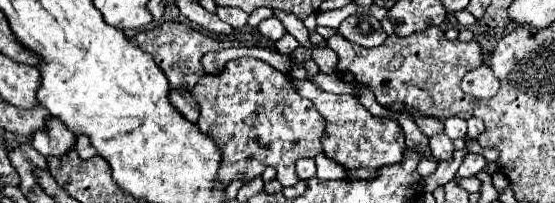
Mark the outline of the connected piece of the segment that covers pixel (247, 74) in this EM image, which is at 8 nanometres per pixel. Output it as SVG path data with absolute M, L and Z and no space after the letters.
M236 58L230 60L220 76L206 74L194 88L192 96L200 104L200 120L198 128L212 136L216 146L222 150L222 166L220 166L220 182L228 186L238 174L246 174L246 180L252 180L264 172L266 166L274 166L278 170L276 178L282 186L294 186L298 182L296 176L296 160L298 158L314 158L322 152L322 136L324 136L324 118L320 118L318 110L312 102L298 96L294 86L288 82L286 74L278 72L270 64L258 58Z

